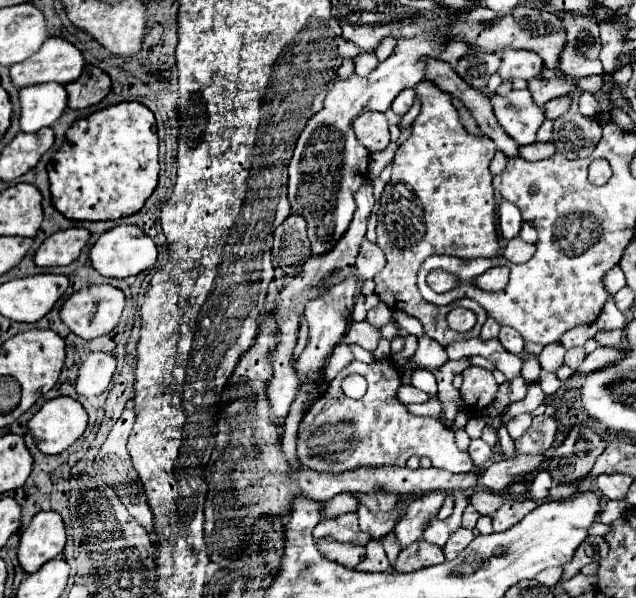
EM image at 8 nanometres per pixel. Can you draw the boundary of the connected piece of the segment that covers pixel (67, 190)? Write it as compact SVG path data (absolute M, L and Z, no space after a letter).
M120 102L74 122L48 174L52 202L70 220L118 220L138 212L158 184L154 114L140 102Z

